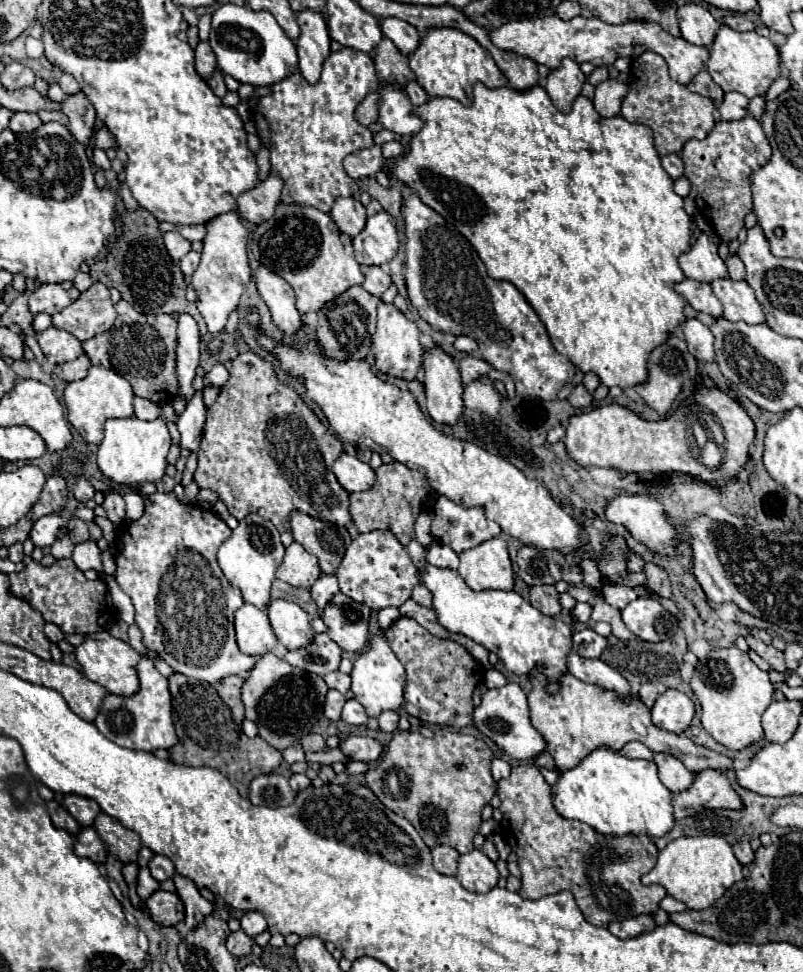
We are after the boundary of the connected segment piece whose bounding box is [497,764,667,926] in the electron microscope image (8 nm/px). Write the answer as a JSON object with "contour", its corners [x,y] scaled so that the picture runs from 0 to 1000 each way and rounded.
{"contour":[[[644,788],[636,792],[634,800],[619,805],[619,817],[624,821],[626,835],[626,856],[629,864],[644,879],[644,889],[649,895],[649,922],[659,926],[671,926],[684,920],[694,920],[699,916],[709,916],[716,922],[721,936],[729,947],[741,953],[758,953],[763,947],[781,947],[796,940],[816,940],[821,928],[828,924],[828,916],[823,912],[801,912],[796,903],[806,899],[818,887],[818,870],[808,860],[778,860],[763,862],[751,860],[733,852],[721,844],[699,842],[689,829],[686,809],[679,805],[669,788]]]}

